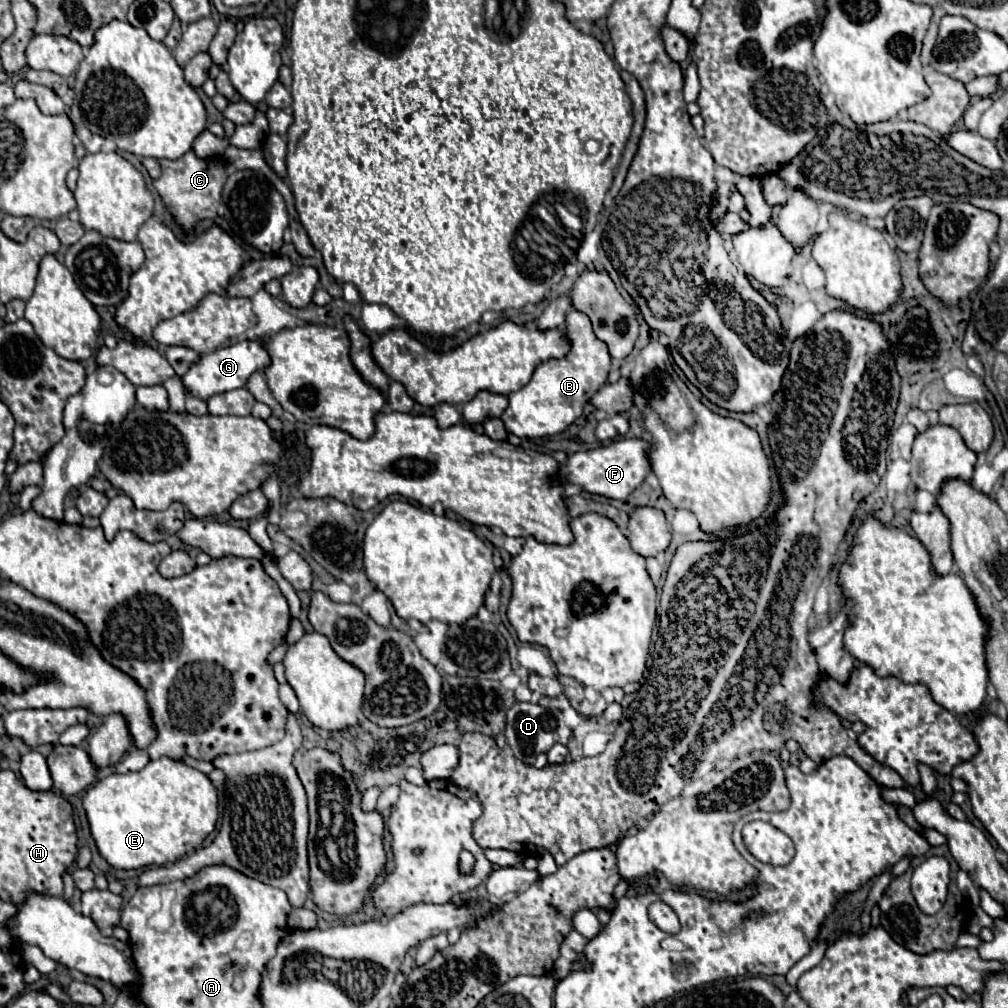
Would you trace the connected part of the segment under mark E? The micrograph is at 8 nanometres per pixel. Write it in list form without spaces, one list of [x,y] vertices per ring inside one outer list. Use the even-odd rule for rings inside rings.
[[[161,757],[137,773],[113,773],[99,779],[87,789],[83,807],[103,859],[115,869],[139,869],[167,865],[199,849],[215,829],[219,795],[205,773]]]

